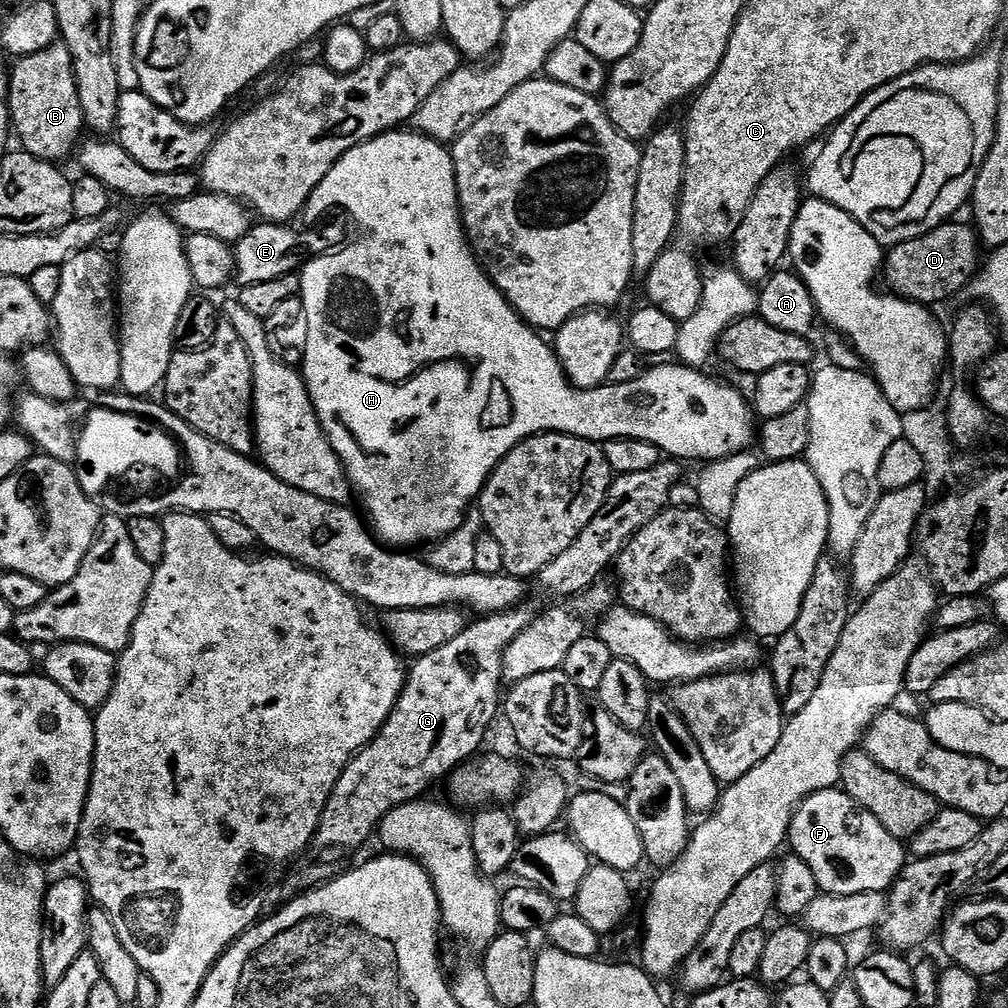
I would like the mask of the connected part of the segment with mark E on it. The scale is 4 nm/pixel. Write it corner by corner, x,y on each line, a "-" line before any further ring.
253,223
246,235
234,245
235,283
243,286
254,282
270,282
270,278
291,276
305,262
339,249
345,243
343,240
344,228
340,224
328,224
317,232
296,233
288,224

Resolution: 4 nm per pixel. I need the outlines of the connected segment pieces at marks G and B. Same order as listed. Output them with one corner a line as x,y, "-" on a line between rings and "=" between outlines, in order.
532,598
525,599
519,608
511,608
509,612
493,612
490,616
480,616
473,619
466,630
462,630
462,634
458,634
458,638
453,638
450,642
446,642
446,646
442,646
438,650
434,650
434,654
426,654
425,656
417,656
411,661
410,667
406,672
404,689
400,691
398,702
394,706
394,710
390,714
390,718
386,718
386,722
382,726
382,730
378,735
362,749
357,752
355,758
346,766
346,770
342,774
342,778
338,778
338,782
334,786
334,790
330,794
330,798
326,802
326,806
320,815
320,825
316,827
316,835
314,837
315,847
320,848
360,848
368,839
373,839
374,833
379,829
380,823
384,815
390,810
394,810
398,806
408,804
412,800
421,799
425,795
424,792
431,786
435,780
443,781
455,768
461,764
473,759
481,751
480,748
484,744
484,735
488,732
488,727
492,724
492,719
498,716
498,709
502,704
502,688
500,692
500,684
504,677
504,651
510,646
510,642
514,638
518,638
518,634
522,634
522,630
526,630
526,626
530,626
535,622
537,616
542,611
542,605
=
57,42
46,46
46,50
38,50
38,54
21,56
11,65
8,78
8,115
10,117
10,128
20,139
19,147
29,152
34,158
47,160
49,162
61,162
68,155
77,151
81,143
82,135
86,125
82,106
78,102
78,86
74,66
70,58
70,50
63,42

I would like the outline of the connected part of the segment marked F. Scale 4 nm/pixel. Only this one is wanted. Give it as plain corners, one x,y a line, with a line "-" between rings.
839,787
810,794
796,807
796,813
788,827
787,843
790,848
792,844
791,851
795,856
802,858
802,862
810,866
810,871
824,894
849,896
867,892
887,893
893,882
900,877
906,863
906,848
901,840
894,838
894,834
890,834
890,830
886,830
886,826
882,826
882,822
878,822
874,814
859,808

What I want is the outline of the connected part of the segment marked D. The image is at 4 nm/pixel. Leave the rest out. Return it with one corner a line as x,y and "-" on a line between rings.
956,223
940,224
918,238
891,245
887,249
882,276
883,279
888,279
888,284
892,287
889,289
895,295
913,300
916,304
937,306
943,300
950,299
955,292
963,293
967,289
972,283
972,277
981,267
982,244
971,223

